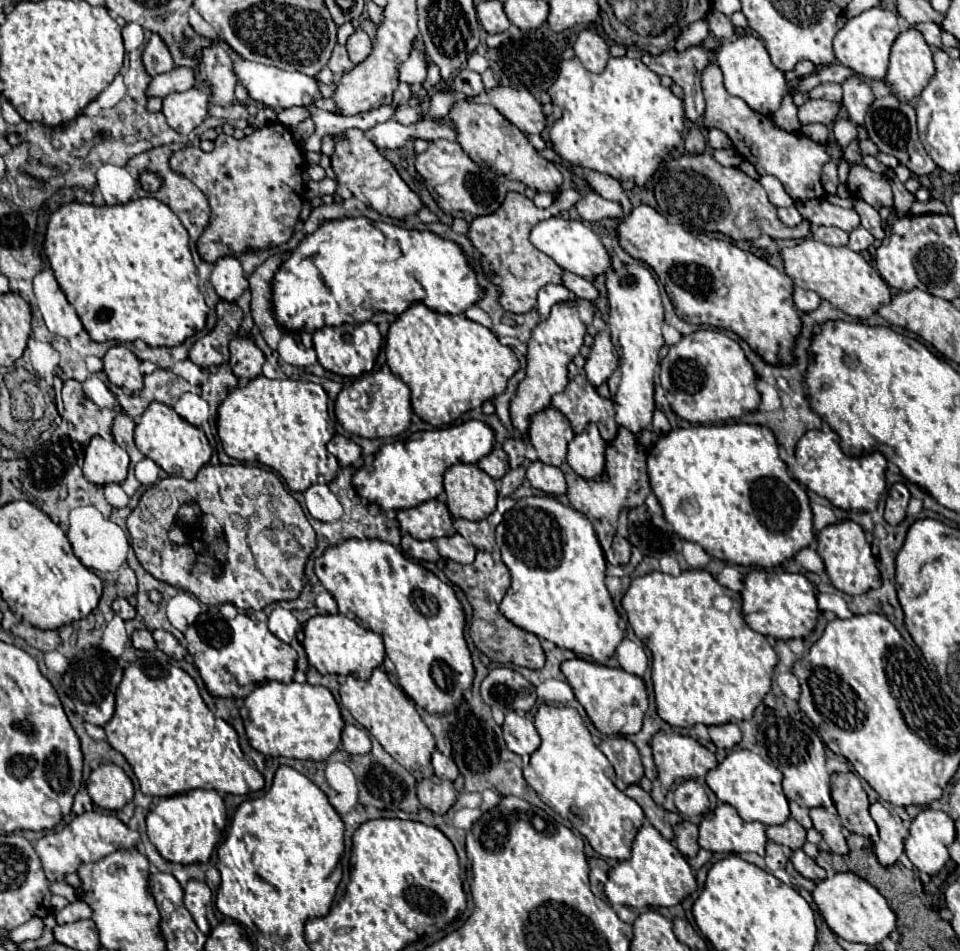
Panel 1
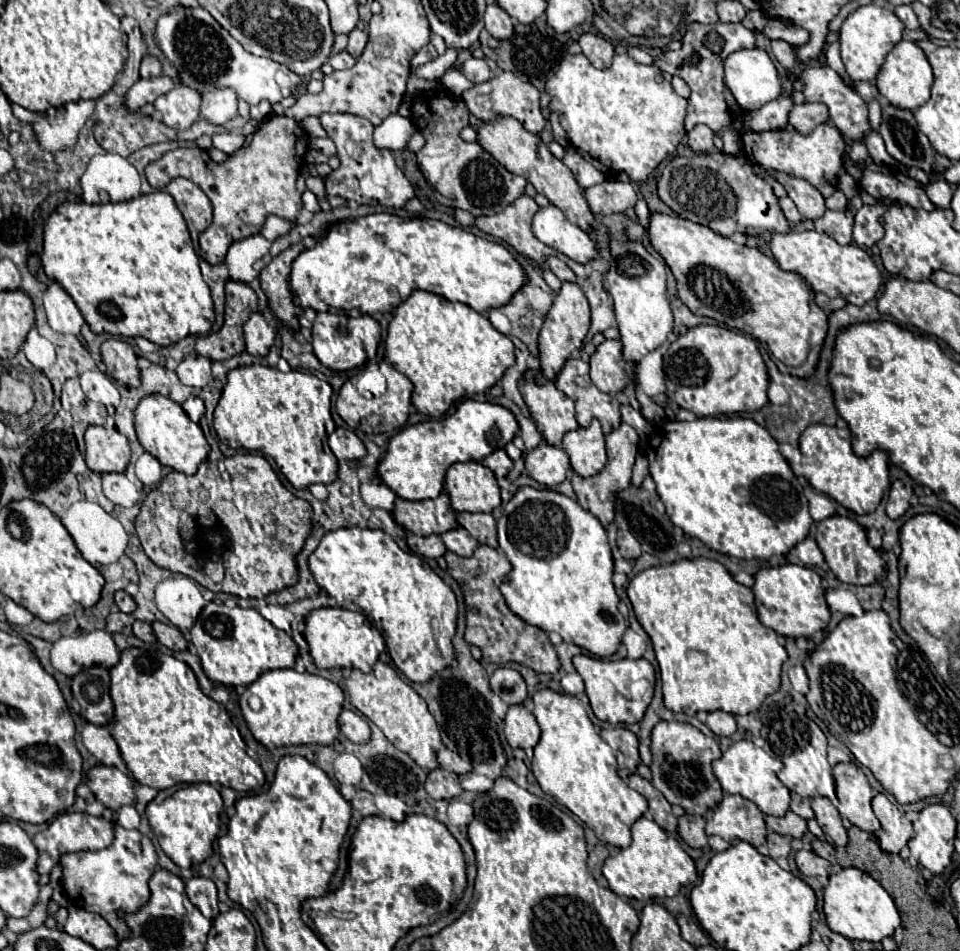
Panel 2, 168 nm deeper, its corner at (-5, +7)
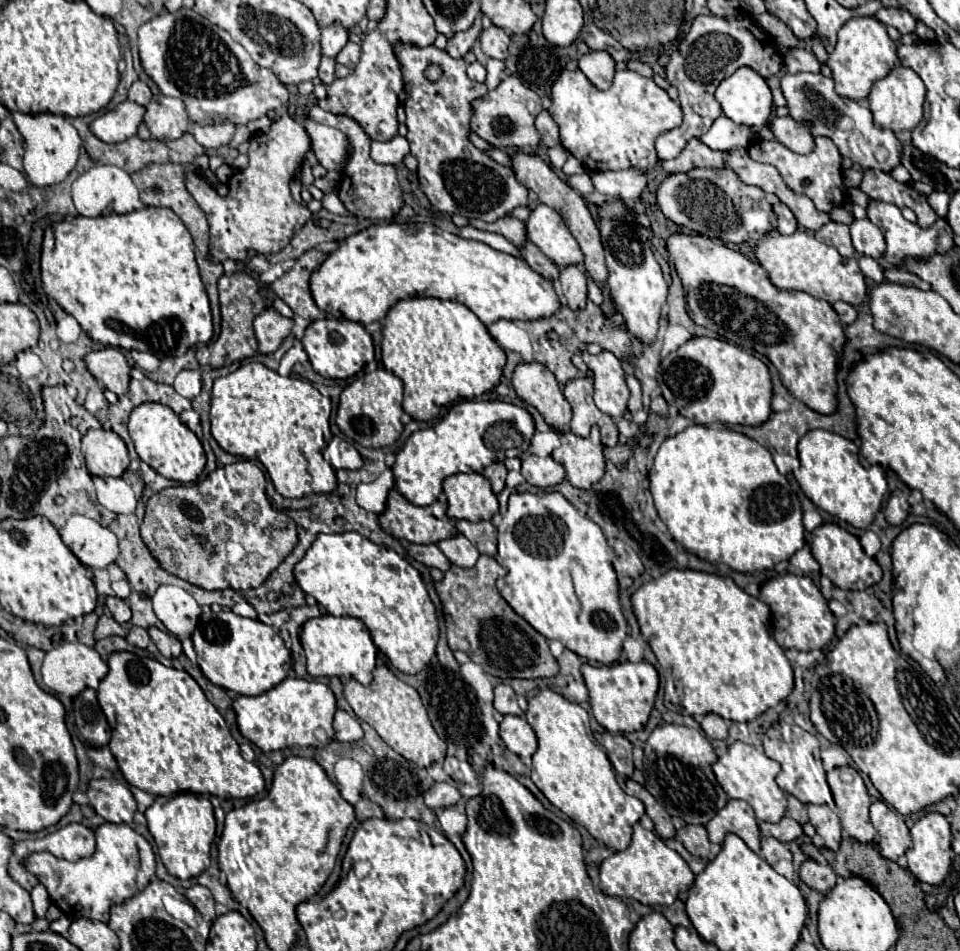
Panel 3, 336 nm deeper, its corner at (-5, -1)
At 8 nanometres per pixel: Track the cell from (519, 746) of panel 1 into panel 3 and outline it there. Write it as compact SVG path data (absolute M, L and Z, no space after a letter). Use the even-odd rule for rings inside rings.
M506 715L504 721L500 723L500 737L512 753L516 753L526 765L530 765L530 759L536 753L538 741L536 741L534 729L528 725L524 717Z

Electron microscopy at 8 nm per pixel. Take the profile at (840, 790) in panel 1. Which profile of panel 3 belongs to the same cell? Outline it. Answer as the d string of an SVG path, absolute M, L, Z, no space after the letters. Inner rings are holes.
M838 767L828 773L828 779L842 827L860 843L872 843L876 837L876 831L868 819L872 797L868 795L860 773L854 767Z

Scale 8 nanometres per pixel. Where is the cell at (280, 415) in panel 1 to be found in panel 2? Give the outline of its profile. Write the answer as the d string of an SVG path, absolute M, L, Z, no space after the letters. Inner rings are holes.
M244 365L228 373L220 403L214 411L214 429L218 439L234 449L248 449L268 455L276 461L282 475L296 489L312 483L332 483L338 477L338 461L326 445L324 415L330 415L332 387L312 373L282 373L270 365Z

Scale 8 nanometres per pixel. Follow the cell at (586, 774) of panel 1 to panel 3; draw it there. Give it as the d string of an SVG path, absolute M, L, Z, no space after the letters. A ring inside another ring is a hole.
M544 689L528 701L526 719L538 737L538 751L534 753L532 781L546 795L546 799L566 813L574 823L602 841L606 847L624 851L632 839L632 827L644 815L640 799L626 795L616 783L614 767L604 749L594 743L588 713L562 695Z

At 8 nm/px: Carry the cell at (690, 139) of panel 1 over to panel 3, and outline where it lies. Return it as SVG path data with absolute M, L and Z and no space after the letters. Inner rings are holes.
M690 139L684 151L670 161L664 161L666 173L686 173L694 167L724 167L724 159L720 151L712 151L700 139Z

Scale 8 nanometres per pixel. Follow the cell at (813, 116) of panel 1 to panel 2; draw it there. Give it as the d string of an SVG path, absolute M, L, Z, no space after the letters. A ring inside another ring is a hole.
M802 103L790 109L788 123L802 135L810 135L816 125L828 121L828 107L822 103Z

